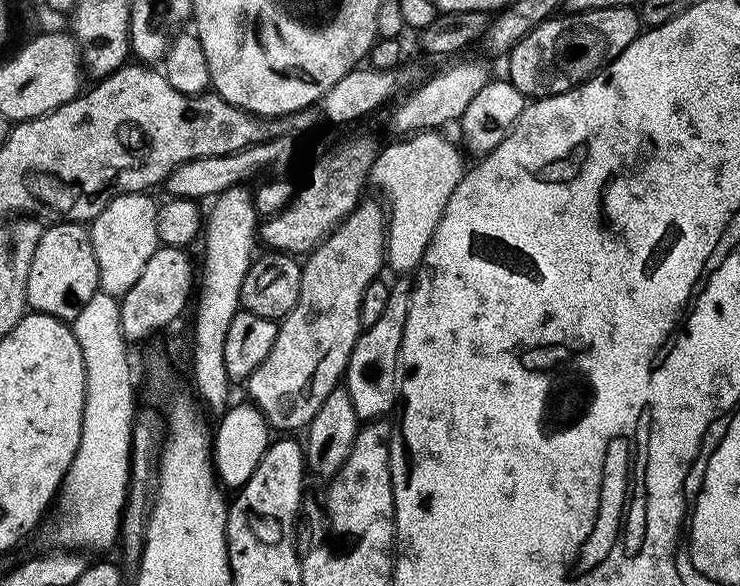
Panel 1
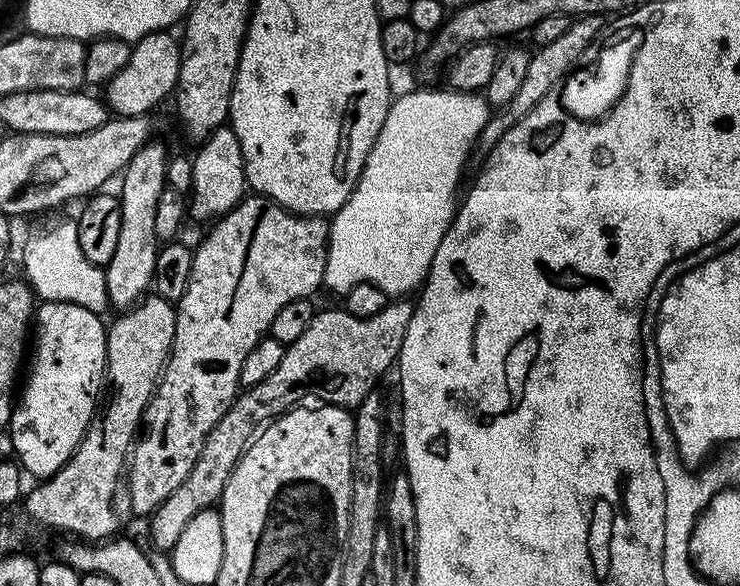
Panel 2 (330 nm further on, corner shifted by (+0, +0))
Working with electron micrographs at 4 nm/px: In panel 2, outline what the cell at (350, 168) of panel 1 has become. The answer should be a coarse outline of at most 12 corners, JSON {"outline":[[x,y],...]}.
{"outline":[[248,194],[195,245],[126,472],[182,486],[329,225]]}

